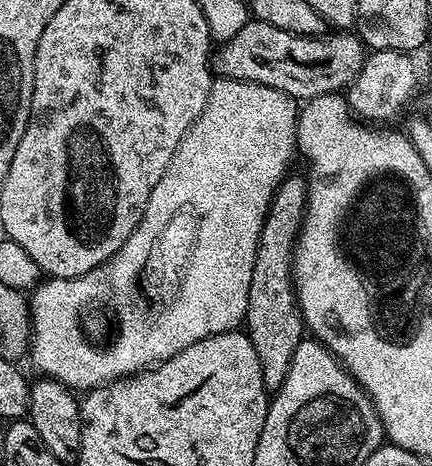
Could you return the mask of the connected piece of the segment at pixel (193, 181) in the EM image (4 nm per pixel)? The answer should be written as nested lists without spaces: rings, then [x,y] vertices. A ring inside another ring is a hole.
[[[213,79],[212,89],[210,90],[208,101],[202,110],[202,114],[192,123],[190,130],[182,138],[178,150],[174,150],[174,154],[170,158],[170,166],[166,166],[166,174],[162,174],[162,178],[158,178],[158,186],[154,186],[154,190],[150,190],[150,202],[146,202],[146,210],[142,214],[142,218],[138,222],[134,234],[130,234],[130,238],[126,238],[124,245],[106,263],[99,264],[97,268],[90,270],[84,276],[75,276],[74,278],[66,278],[65,280],[44,278],[41,279],[35,288],[31,289],[28,302],[28,314],[32,321],[30,361],[32,360],[33,366],[40,371],[37,373],[41,377],[56,380],[59,384],[64,385],[65,388],[83,394],[93,388],[99,388],[102,384],[109,384],[111,380],[119,380],[123,377],[143,372],[149,366],[159,364],[161,360],[169,360],[174,354],[186,350],[186,346],[190,346],[202,338],[235,329],[239,325],[236,323],[239,320],[241,323],[247,317],[250,278],[254,270],[256,251],[260,245],[260,235],[262,234],[264,219],[268,213],[270,202],[278,190],[278,186],[284,181],[285,176],[289,175],[291,168],[288,167],[292,164],[292,155],[295,157],[298,152],[296,146],[297,115],[297,101],[286,95],[282,90],[274,90],[270,86],[262,86],[261,84],[251,84],[245,80]],[[184,204],[196,204],[196,208],[200,208],[200,212],[204,212],[204,244],[200,244],[200,264],[212,264],[212,268],[204,268],[204,272],[212,272],[212,280],[208,280],[208,276],[204,276],[204,288],[200,288],[200,296],[192,296],[192,300],[188,300],[188,304],[196,304],[196,300],[200,300],[200,304],[196,304],[196,308],[188,308],[188,304],[176,304],[176,308],[168,308],[168,312],[148,312],[148,308],[144,308],[144,300],[140,300],[140,296],[136,296],[136,272],[140,272],[140,264],[144,264],[144,256],[148,256],[148,248],[152,248],[152,240],[156,240],[156,232],[160,232],[160,228],[164,228],[164,224],[168,224],[168,216],[172,216],[172,212],[176,212],[176,208],[184,208]],[[91,300],[112,300],[112,308],[116,311],[116,320],[120,323],[120,337],[113,342],[112,348],[100,349],[100,346],[88,346],[92,348],[72,348],[72,327],[75,326],[76,319],[79,318],[84,304],[90,303]]]

